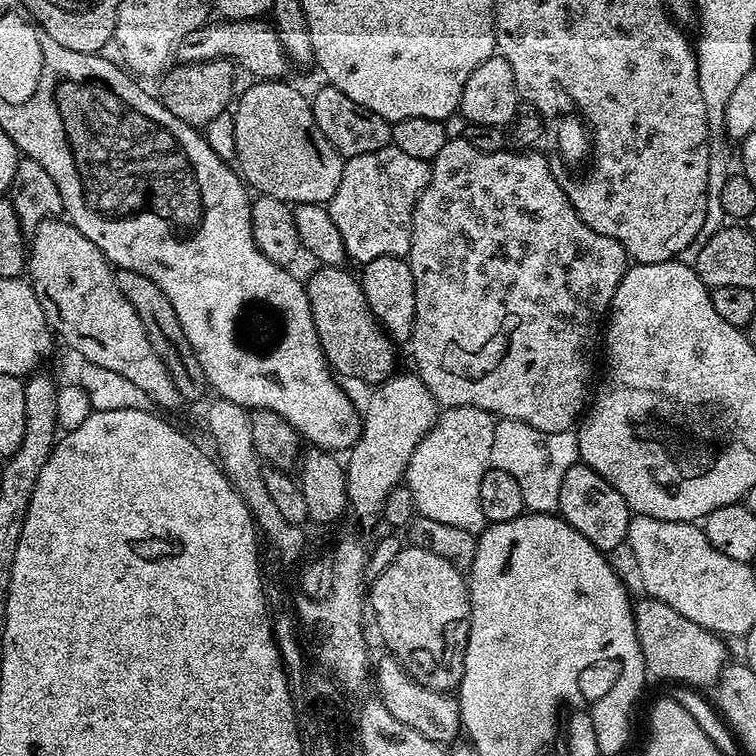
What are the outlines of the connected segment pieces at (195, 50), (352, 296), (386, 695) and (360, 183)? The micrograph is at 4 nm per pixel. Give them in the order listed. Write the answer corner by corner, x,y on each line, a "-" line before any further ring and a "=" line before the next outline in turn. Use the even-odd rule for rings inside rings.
267,19
228,20
220,23
224,24
209,22
194,30
194,34
186,34
186,38
176,45
175,59
181,64
198,64
227,58
233,65
241,69
244,67
257,81
287,77
288,68
290,69
289,58
284,53
276,29
=
320,266
317,269
312,277
307,277
306,287
314,330
328,367
341,377
361,380
367,386
384,383
397,371
397,345
368,308
359,279
351,276
344,266
=
384,658
380,665
374,668
374,684
378,691
378,699
384,703
386,710
402,722
402,726
410,726
410,730
418,730
426,738
430,738
435,744
448,746
461,735
460,705
457,697
452,694
435,692
410,678
406,670
399,662
391,658
=
395,146
345,159
342,182
338,182
338,190
326,207
334,218
334,226
338,226
338,234
344,243
344,254
349,261
357,260
357,265
363,266
383,256
407,257
412,237
412,212
416,208
416,199
428,185
429,171
429,161
410,158
410,154
402,154
402,150

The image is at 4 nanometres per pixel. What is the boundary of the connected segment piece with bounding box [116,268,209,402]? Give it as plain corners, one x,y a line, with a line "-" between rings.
125,268
116,272
116,281
118,290
122,290
126,302
130,302
138,318
142,318
142,326
146,326
146,338
150,338
150,346
154,346
154,354
158,354
158,358
166,366
181,401
202,399
204,392
209,391
208,379
182,330
182,322
178,322
178,314
174,314
174,306
170,306
170,298
166,298
162,286
146,278
146,274
138,274
134,270

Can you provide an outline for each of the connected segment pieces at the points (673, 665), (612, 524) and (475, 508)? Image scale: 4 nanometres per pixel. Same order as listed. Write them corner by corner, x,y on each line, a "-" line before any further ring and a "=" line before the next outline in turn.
641,599
635,601
634,611
638,642
647,675
657,676
660,680
677,680
680,684
715,685
729,659
728,648
723,644
725,641
710,629
704,629
689,618
684,618
666,602
=
582,462
570,466
562,478
562,490
558,494
559,515
564,517
564,521
578,534
590,538
594,546
605,554
612,554
616,547
623,545
627,538
627,530
634,517
631,508
628,507
626,498
606,482
606,478
599,476
594,470
590,470
=
454,407
441,411
435,424
411,454
405,472
404,484
414,496
419,515
431,518
434,522
456,526
472,535
477,535
487,527
488,521
480,504
480,484
491,468
489,460
495,429
495,417
480,407

